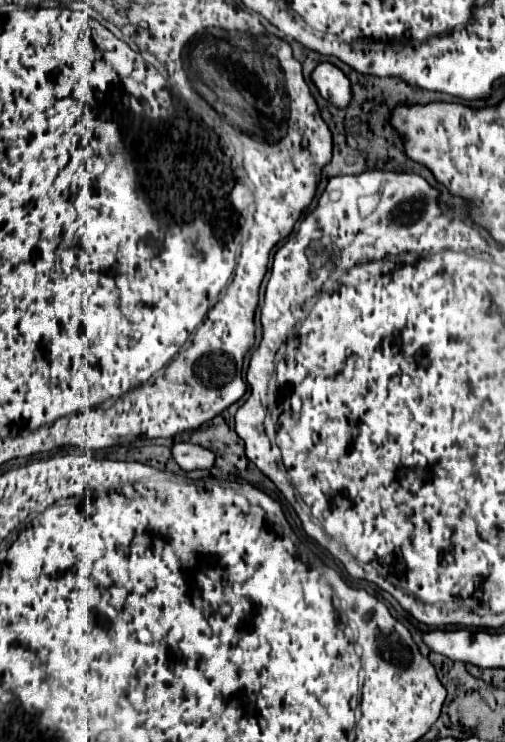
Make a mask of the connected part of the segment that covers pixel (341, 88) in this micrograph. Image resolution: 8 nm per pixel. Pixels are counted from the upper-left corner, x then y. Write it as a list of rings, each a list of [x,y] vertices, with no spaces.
[[[320,63],[314,73],[312,81],[318,87],[320,95],[334,107],[346,109],[352,101],[352,89],[348,77],[334,65],[330,63]]]

